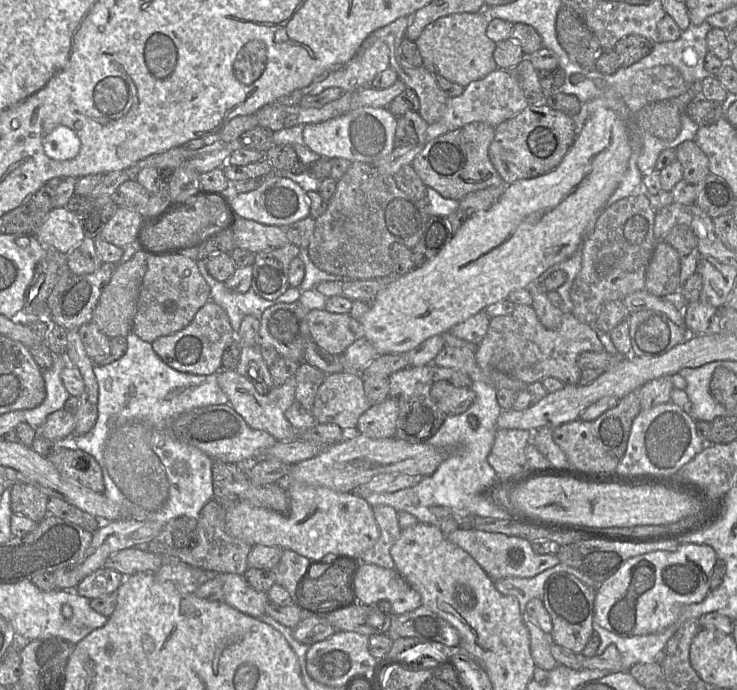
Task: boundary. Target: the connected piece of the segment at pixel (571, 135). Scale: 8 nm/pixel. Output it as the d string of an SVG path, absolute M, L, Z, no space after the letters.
M545 102L530 104L514 117L495 127L489 146L489 158L507 185L530 179L555 169L569 151L576 137L574 118L550 108Z

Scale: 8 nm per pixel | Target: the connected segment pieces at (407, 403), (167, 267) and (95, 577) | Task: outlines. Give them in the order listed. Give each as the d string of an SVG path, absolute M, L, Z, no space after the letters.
M433 363L419 367L408 366L389 376L389 397L396 399L399 405L395 437L410 443L421 443L440 428L446 415L430 397L432 385L440 380L445 380L455 387L470 387L472 381L467 374L459 370L439 367Z
M181 254L148 256L147 270L140 286L131 331L143 341L152 343L158 337L185 328L208 300L210 287L194 260Z
M101 567L81 582L76 587L76 593L88 599L105 596L116 592L124 581L124 575L120 572Z

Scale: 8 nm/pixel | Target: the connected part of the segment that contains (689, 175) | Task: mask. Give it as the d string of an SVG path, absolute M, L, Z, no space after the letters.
M694 140L683 142L676 151L683 168L683 180L697 185L710 174L709 159Z

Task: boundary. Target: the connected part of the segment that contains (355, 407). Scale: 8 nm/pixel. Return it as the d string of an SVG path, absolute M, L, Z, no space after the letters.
M360 373L326 375L311 409L317 423L336 424L347 434L354 433L359 417L372 406L366 398L363 384Z

